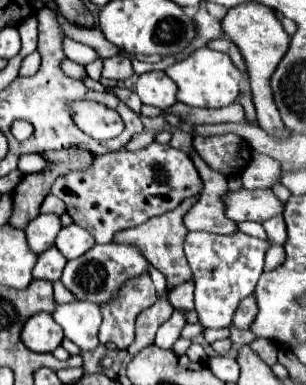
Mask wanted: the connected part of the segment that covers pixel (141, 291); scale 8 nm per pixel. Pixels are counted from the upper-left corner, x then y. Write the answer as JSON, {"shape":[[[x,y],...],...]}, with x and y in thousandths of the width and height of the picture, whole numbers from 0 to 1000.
{"shape":[[[458,712],[458,722],[431,722],[431,727],[405,732],[405,743],[392,743],[392,764],[379,764],[379,774],[366,784],[340,784],[340,795],[327,795],[327,805],[333,805],[333,847],[320,862],[327,888],[333,894],[373,888],[392,909],[412,909],[438,883],[444,821],[471,800],[490,800],[503,784],[510,784],[510,753],[503,753],[490,712]]]}

